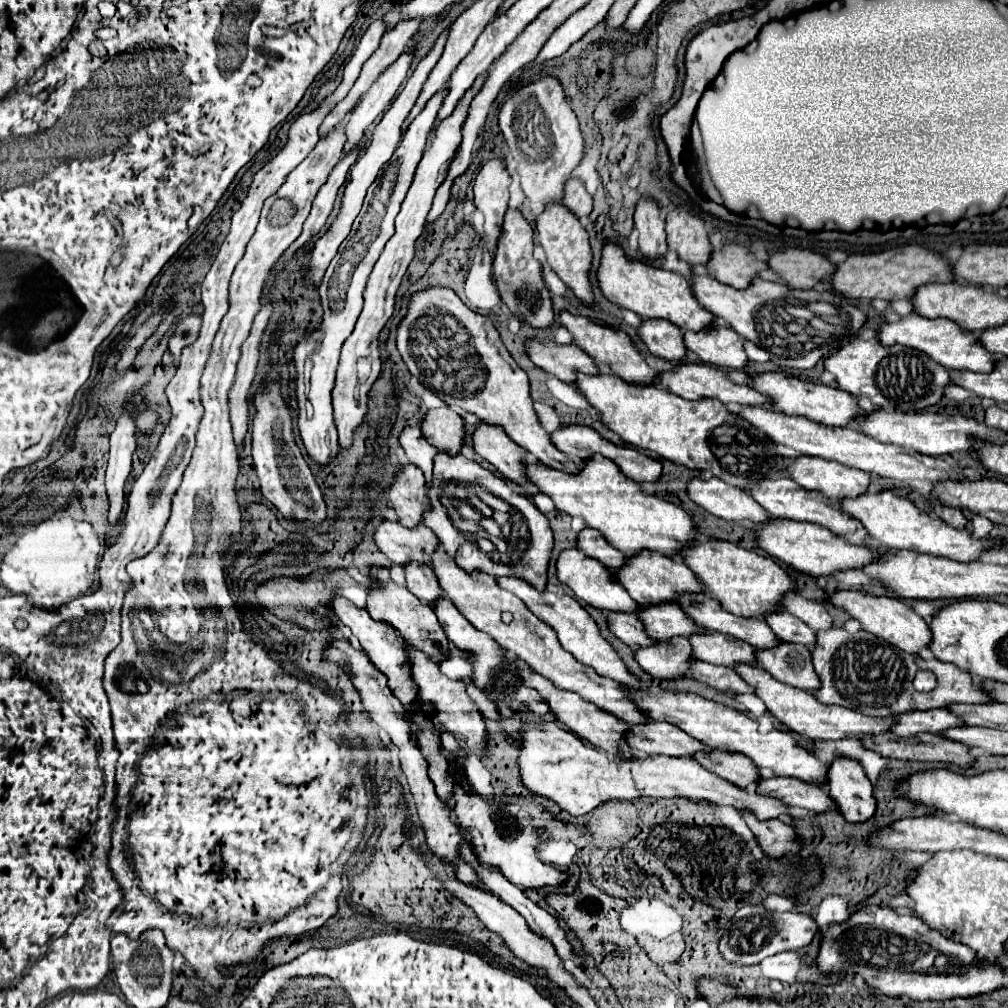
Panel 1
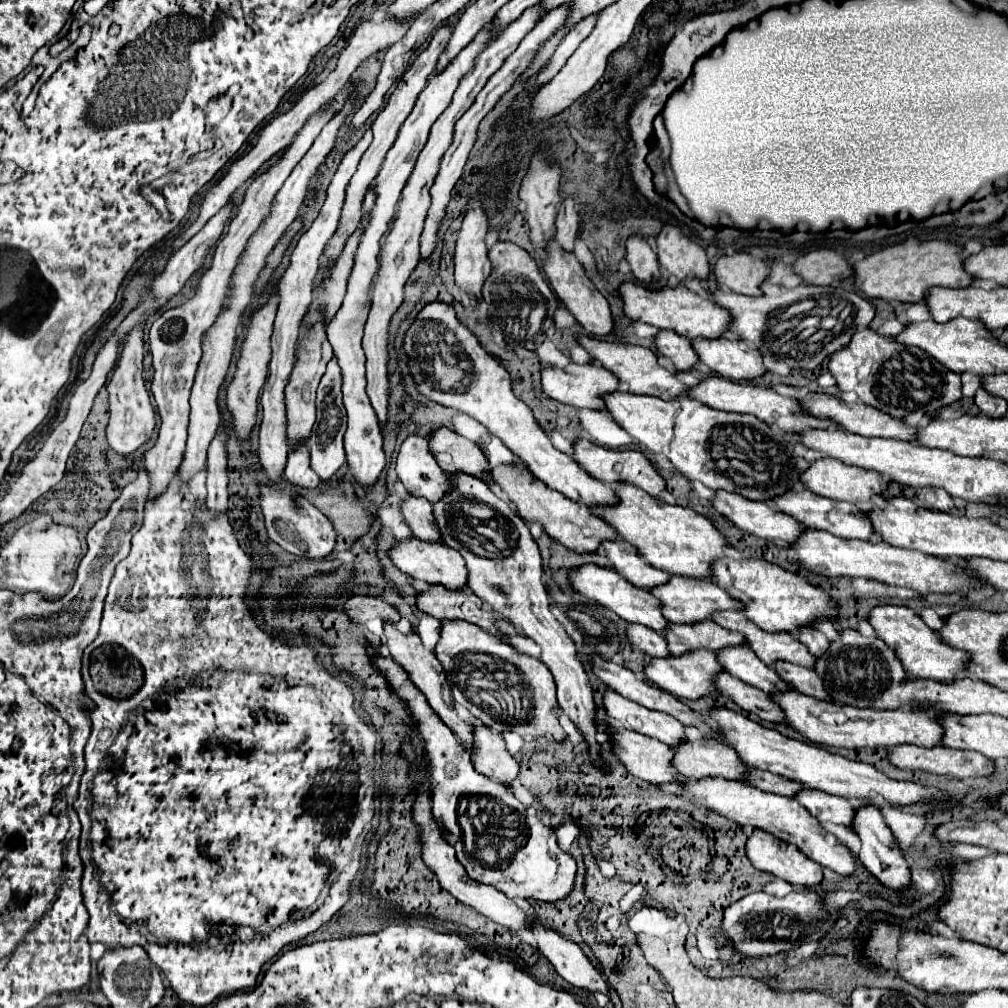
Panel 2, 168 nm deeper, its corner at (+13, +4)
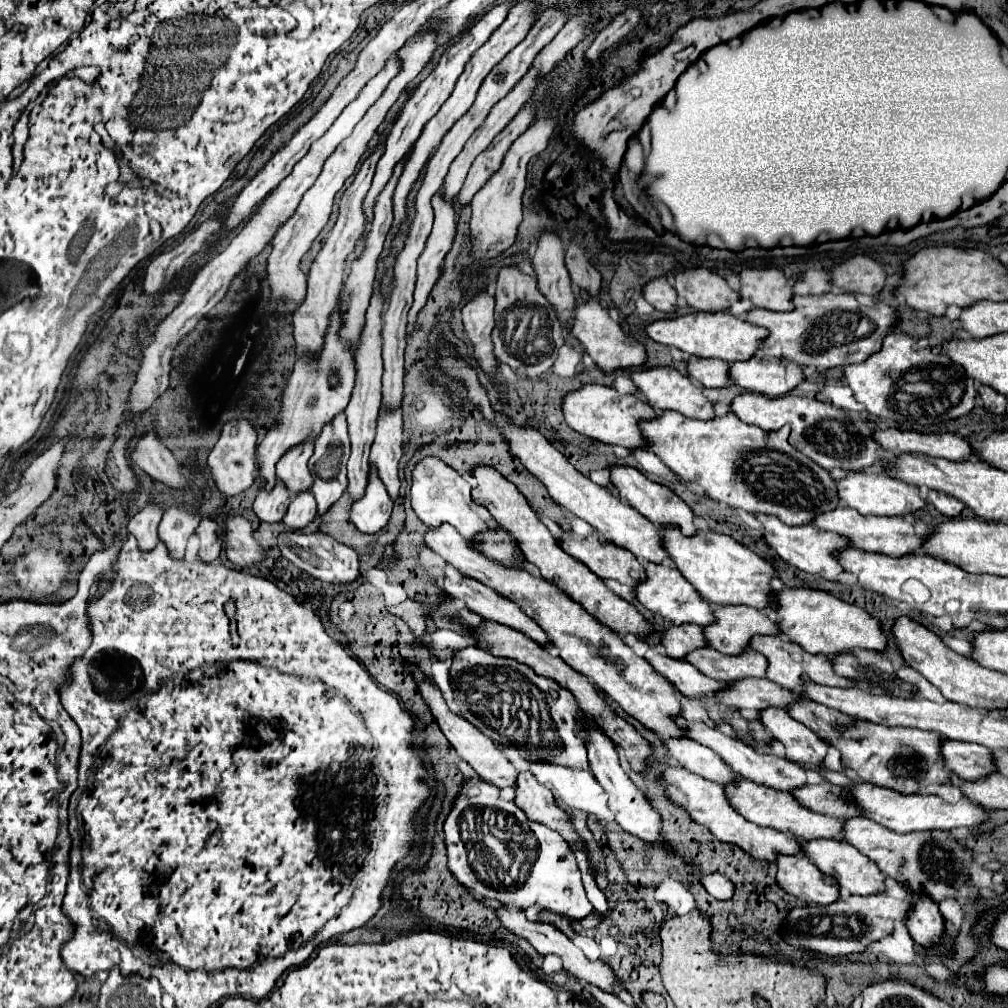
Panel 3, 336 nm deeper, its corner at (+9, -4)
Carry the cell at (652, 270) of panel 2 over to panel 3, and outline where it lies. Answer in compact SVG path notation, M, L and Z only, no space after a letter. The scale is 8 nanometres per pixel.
M663 276L649 280L643 286L643 296L653 308L657 308L661 312L675 312L677 310L677 292Z

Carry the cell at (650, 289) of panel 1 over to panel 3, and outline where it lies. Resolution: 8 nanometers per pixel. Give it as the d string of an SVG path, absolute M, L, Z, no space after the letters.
M691 312L677 318L653 320L645 324L645 332L655 342L665 346L675 346L687 354L703 356L703 358L721 358L725 362L747 360L761 346L761 340L767 336L765 328L749 324L729 312Z

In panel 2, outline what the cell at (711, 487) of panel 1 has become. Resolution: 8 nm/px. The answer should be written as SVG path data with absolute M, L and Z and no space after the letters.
M717 492L713 506L741 530L769 542L791 546L805 532L805 526L801 522L783 514L773 504L753 502L739 494Z

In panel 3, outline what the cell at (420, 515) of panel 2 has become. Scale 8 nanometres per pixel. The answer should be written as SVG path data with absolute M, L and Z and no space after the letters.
M439 526L439 530L427 528L423 534L425 544L435 550L443 560L463 574L481 580L489 588L497 590L505 598L513 600L523 608L527 616L531 616L555 642L555 646L561 650L559 656L577 672L591 678L607 696L611 696L627 714L637 718L641 724L645 724L649 730L661 734L663 738L677 736L681 738L681 730L671 722L673 714L679 714L679 698L673 694L669 682L665 678L659 678L655 670L651 670L651 664L645 658L639 658L621 638L615 634L609 626L597 624L597 620L583 610L577 602L573 602L567 594L563 594L559 588L549 584L545 578L539 576L539 570L535 566L525 566L523 570L505 568L483 554L475 552L465 538L453 528L453 526Z

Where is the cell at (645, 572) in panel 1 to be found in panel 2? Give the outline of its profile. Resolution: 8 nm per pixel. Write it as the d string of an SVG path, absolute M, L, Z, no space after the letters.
M671 576L671 582L667 586L657 586L651 590L661 602L663 602L663 614L671 618L675 624L697 624L703 620L711 620L713 612L721 610L743 610L743 602L727 594L727 590L719 588L715 582L707 578L683 578L683 576Z

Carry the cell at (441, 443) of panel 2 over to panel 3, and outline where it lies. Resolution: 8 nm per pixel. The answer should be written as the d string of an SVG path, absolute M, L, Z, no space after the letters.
M475 466L473 472L471 472L471 484L473 484L471 496L475 498L475 502L485 506L491 512L491 516L511 532L513 540L519 544L519 548L525 554L527 562L535 564L541 570L545 580L553 580L557 576L561 588L575 602L579 602L589 614L593 614L599 622L607 624L615 632L621 632L621 634L629 632L629 634L635 634L637 638L643 638L645 634L649 634L653 630L651 624L637 612L637 608L633 604L625 602L621 596L611 592L601 582L601 578L595 576L585 564L577 562L575 558L571 558L569 554L565 554L561 550L561 546L557 544L553 534L547 530L547 526L543 522L539 522L539 518L535 516L535 512L529 506L529 502L525 500L525 496L503 474L499 474L491 466Z

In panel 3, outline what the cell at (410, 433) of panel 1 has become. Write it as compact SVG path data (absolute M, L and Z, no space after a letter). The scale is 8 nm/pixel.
M425 456L421 462L415 464L411 472L411 506L419 520L427 526L439 526L441 522L449 522L467 540L473 540L475 534L485 530L487 526L495 526L491 514L483 506L473 502L471 484L457 470L453 470L435 456Z

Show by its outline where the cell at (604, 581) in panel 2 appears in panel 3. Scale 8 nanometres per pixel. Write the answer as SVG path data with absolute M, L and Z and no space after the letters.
M667 624L665 630L661 632L661 644L671 658L685 658L687 652L703 648L705 638L703 638L703 628L697 624Z

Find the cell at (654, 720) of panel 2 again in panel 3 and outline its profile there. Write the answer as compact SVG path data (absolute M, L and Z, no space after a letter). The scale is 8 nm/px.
M663 738L667 756L679 766L719 784L727 784L735 778L733 770L707 746L701 746L689 738Z

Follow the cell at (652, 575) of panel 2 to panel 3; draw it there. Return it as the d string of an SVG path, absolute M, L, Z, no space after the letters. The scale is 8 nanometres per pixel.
M645 564L645 580L641 580L635 586L635 594L637 600L651 612L661 614L665 620L675 622L675 624L699 624L699 626L707 626L713 622L713 612L711 612L711 604L705 602L697 590L681 576L681 572L675 566L667 566L667 564Z

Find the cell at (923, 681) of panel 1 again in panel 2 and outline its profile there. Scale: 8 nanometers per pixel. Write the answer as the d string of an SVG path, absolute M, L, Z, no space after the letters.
M883 604L871 610L869 622L875 628L877 636L899 654L907 674L915 674L917 678L931 678L937 682L955 682L957 678L965 676L969 652L945 644L943 638L935 630L931 630L911 608Z

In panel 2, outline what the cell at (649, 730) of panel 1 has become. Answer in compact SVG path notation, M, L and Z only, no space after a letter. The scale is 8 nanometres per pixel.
M701 738L691 746L675 748L673 762L675 768L691 780L711 776L745 782L745 774L749 770L749 766L731 746L725 746L723 742L715 742L711 738Z

